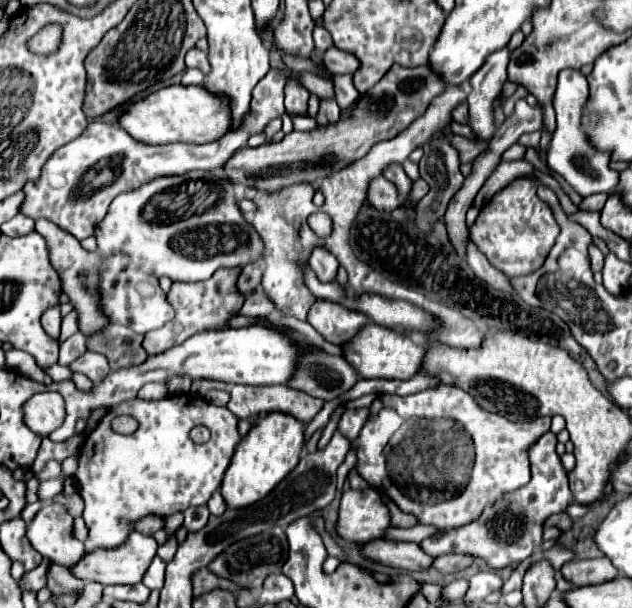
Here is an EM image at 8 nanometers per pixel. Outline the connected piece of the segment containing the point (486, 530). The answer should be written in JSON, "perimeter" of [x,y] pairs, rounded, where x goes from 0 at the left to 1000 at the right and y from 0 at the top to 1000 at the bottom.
{"perimeter":[[[875,711],[859,714],[847,734],[840,734],[837,757],[840,757],[840,793],[809,813],[796,813],[796,819],[786,819],[783,829],[771,832],[764,839],[764,849],[758,849],[752,859],[742,859],[739,865],[698,872],[666,891],[666,901],[688,914],[698,911],[736,911],[748,918],[767,921],[777,934],[799,934],[815,924],[828,924],[843,911],[843,905],[856,895],[859,885],[859,859],[875,849],[897,839],[907,816],[897,793],[897,776],[884,760],[884,750],[878,747],[881,720]]]}

